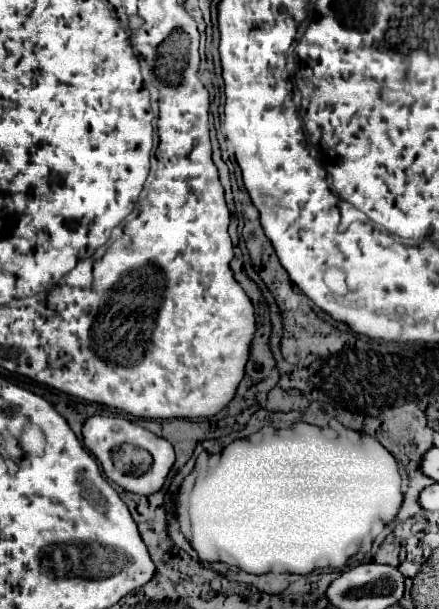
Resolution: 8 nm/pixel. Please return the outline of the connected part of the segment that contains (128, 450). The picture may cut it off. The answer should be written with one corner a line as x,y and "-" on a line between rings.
102,415
90,417
84,423
82,435
84,445
100,461
106,479
138,495
152,495
164,487
166,477
174,465
174,449
166,439
156,437
154,433
132,423
126,417
102,417

